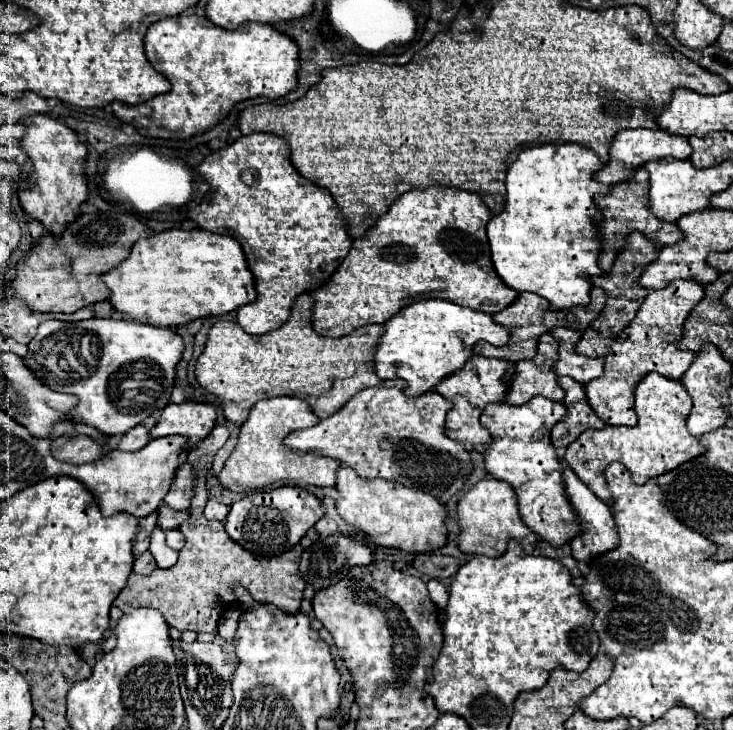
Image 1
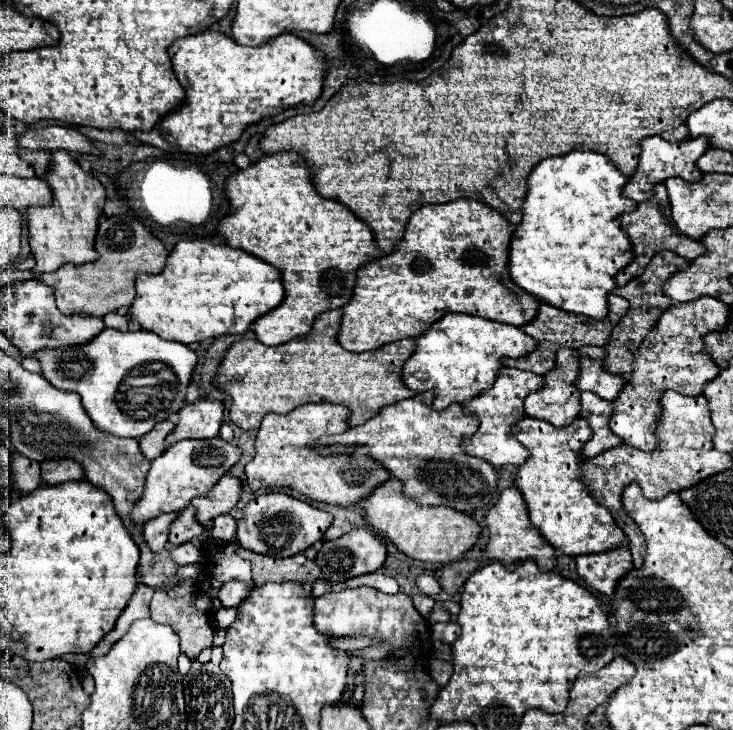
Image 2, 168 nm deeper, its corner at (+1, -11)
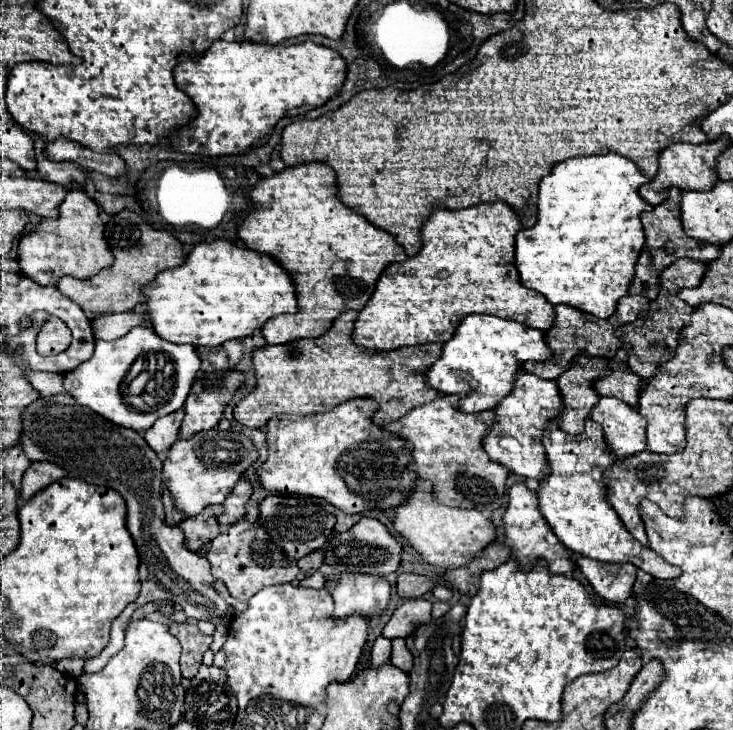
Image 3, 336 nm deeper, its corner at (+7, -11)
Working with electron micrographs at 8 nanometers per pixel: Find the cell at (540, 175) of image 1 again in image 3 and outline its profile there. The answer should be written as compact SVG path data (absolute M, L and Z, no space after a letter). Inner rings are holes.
M619 154L575 156L553 164L551 174L539 182L535 226L517 232L515 266L523 286L543 294L551 304L567 304L595 318L609 318L617 308L617 300L627 294L635 262L645 244L639 214L653 208L637 192L645 182L649 180L641 176L639 168Z

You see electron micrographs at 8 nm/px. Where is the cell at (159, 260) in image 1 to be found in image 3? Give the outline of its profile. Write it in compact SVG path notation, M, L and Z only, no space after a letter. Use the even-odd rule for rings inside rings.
M229 240L195 244L195 248L187 254L187 260L181 266L159 272L155 280L145 286L143 294L147 298L145 314L157 336L167 342L193 346L219 346L233 338L245 338L253 334L253 330L261 328L269 318L297 310L295 286L291 282L291 276L281 268L281 264L267 254L239 248Z

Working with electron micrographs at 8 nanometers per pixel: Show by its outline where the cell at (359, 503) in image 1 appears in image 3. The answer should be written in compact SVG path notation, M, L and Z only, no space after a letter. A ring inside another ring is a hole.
M415 480L413 492L407 496L405 504L393 508L393 530L433 566L457 568L469 564L487 544L495 540L495 526L477 510L461 510L439 504L429 490L429 482Z

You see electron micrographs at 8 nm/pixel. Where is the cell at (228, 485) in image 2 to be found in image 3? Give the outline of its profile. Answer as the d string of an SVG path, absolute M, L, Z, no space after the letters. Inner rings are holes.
M241 478L235 486L233 486L233 492L229 492L229 496L225 498L225 504L221 504L221 510L217 514L217 522L221 526L229 526L237 520L241 520L245 516L245 504L249 502L249 496L251 496L251 482Z

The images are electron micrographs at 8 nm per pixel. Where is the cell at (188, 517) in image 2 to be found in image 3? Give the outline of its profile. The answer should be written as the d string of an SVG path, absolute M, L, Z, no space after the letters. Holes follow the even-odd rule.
M209 506L201 514L193 518L185 518L179 528L185 532L185 546L193 552L201 550L201 546L209 544L219 534L219 524L215 520L219 506Z

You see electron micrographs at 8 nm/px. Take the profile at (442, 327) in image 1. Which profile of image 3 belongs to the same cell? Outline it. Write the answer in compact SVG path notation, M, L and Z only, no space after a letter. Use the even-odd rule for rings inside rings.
M469 314L459 322L451 340L443 344L435 364L427 368L425 380L441 394L459 396L459 408L471 414L495 408L495 404L511 392L519 362L547 358L551 358L551 350L545 344L545 334L541 330L497 316Z

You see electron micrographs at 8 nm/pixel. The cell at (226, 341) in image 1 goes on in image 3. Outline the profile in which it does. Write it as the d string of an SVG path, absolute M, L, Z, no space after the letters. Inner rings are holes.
M347 310L333 320L331 328L319 338L255 348L251 364L257 384L255 390L233 408L233 418L243 426L263 428L269 418L279 414L307 416L327 412L351 398L373 398L379 408L371 420L377 426L385 426L399 420L411 408L443 396L425 384L425 370L437 360L441 344L415 344L397 350L357 348L351 340L355 318L357 312Z

